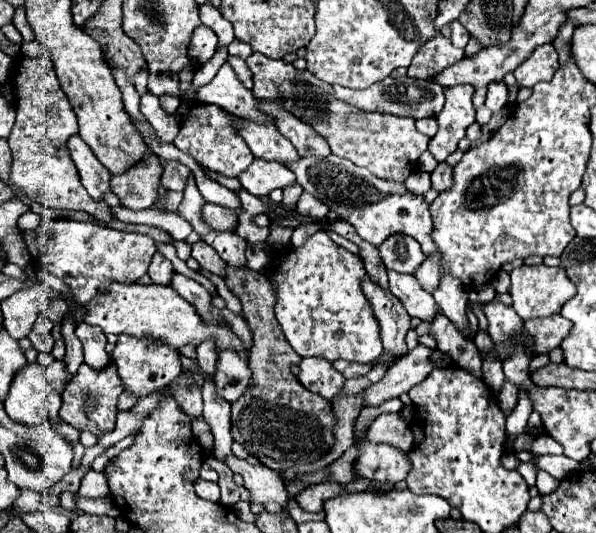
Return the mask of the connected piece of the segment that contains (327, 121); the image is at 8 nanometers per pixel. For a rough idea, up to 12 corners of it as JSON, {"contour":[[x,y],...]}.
{"contour":[[252,53],[258,99],[294,111],[334,155],[404,181],[430,137],[366,113],[328,83]]}

